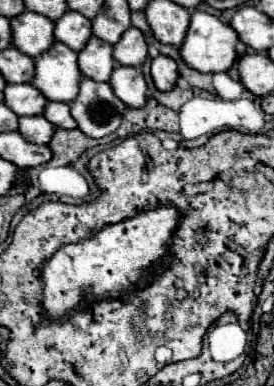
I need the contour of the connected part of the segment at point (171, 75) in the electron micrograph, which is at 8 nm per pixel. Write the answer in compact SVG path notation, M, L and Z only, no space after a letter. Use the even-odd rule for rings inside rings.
M157 56L151 62L151 78L157 90L173 90L179 78L177 64L169 56Z

